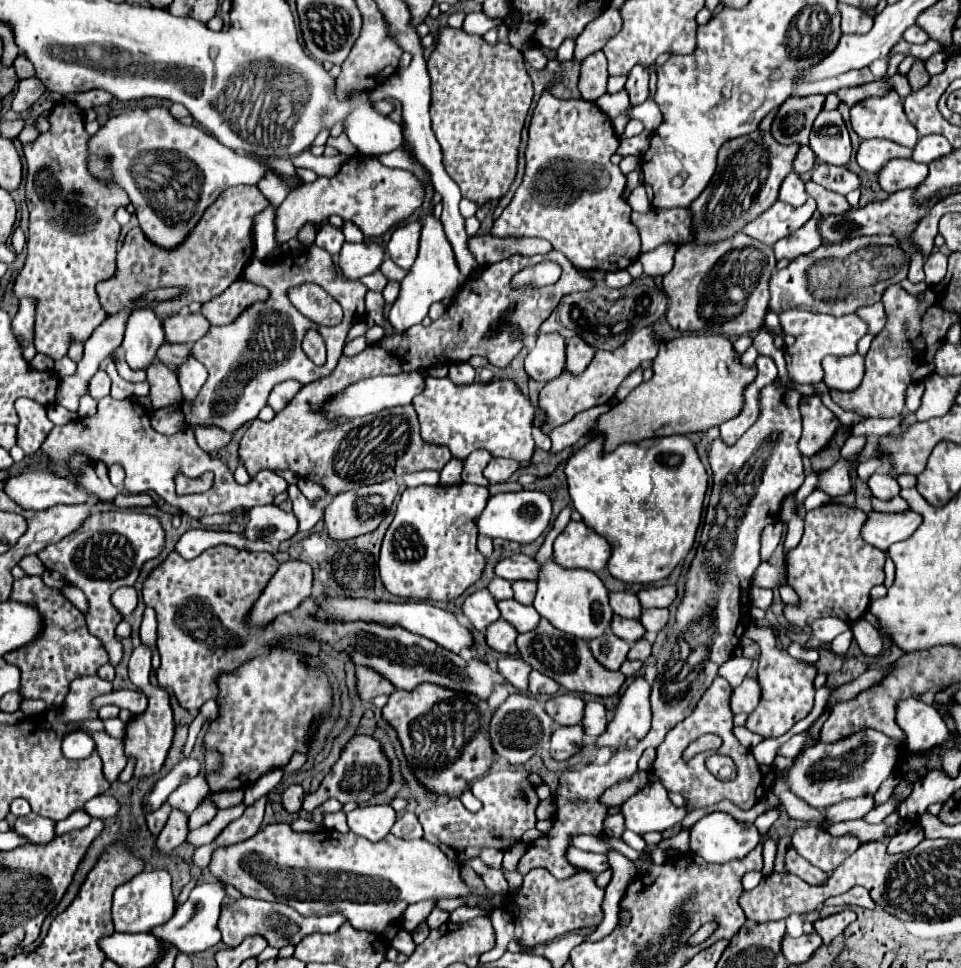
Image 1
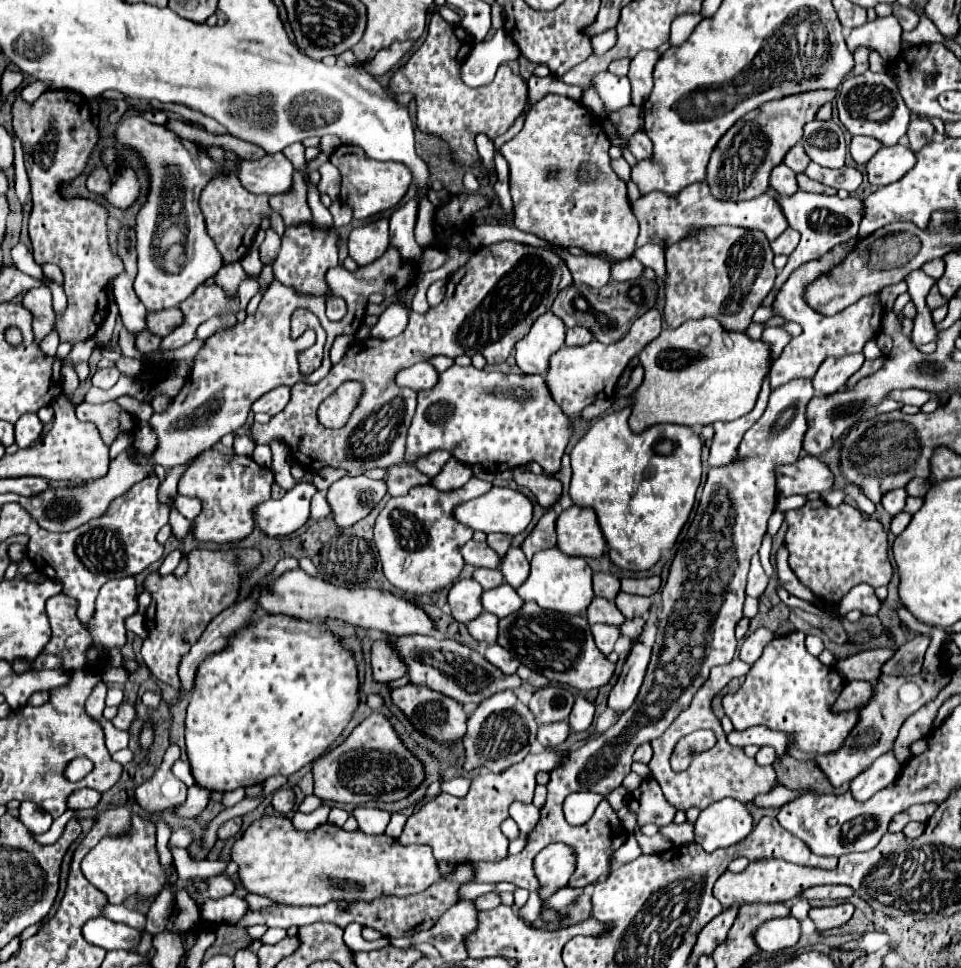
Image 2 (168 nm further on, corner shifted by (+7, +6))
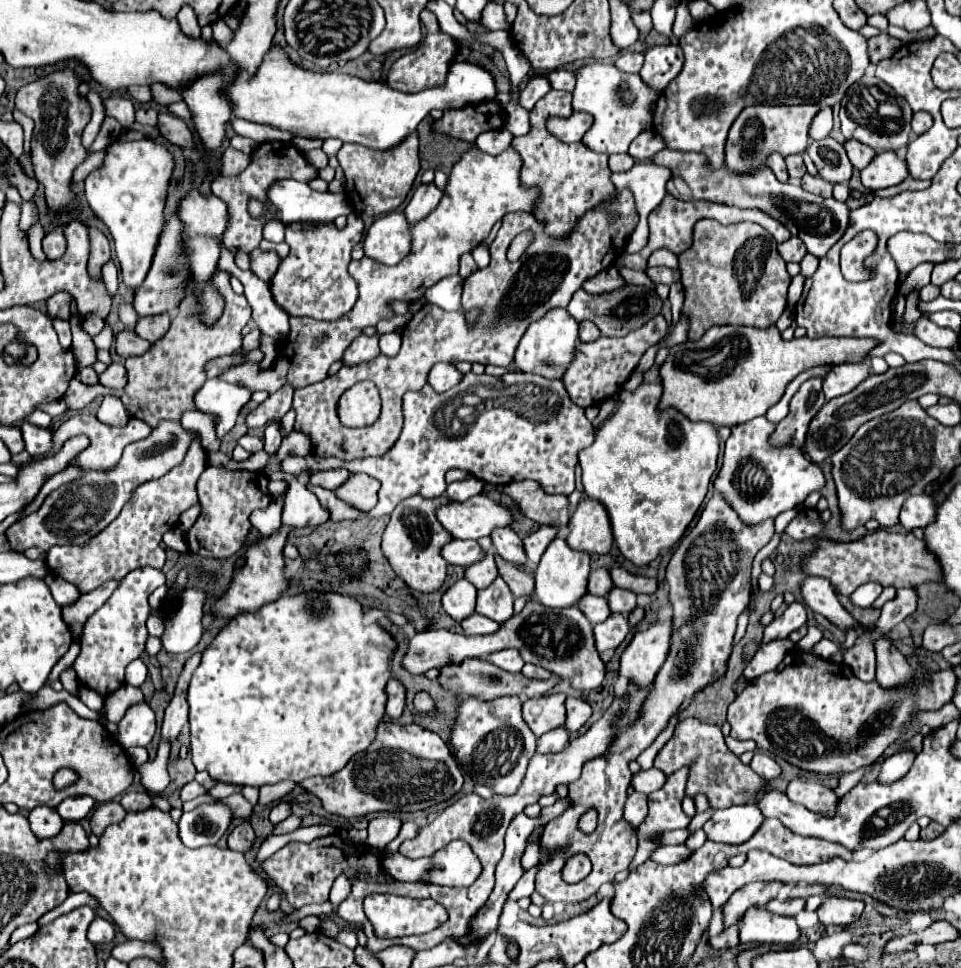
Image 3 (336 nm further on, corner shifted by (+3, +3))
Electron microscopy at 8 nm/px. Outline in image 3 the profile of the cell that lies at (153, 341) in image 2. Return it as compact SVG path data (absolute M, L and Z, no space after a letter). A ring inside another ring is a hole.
M123 330L115 336L115 352L121 360L127 360L131 356L139 356L139 354L147 352L149 346L151 346L149 342L145 342L143 338L139 338L131 330Z

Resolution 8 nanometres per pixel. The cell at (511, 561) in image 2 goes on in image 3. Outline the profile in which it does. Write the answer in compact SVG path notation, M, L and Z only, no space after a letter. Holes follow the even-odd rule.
M509 526L497 528L495 532L491 532L491 542L493 542L495 552L499 556L503 556L503 560L513 562L513 564L525 564L527 562L523 542Z

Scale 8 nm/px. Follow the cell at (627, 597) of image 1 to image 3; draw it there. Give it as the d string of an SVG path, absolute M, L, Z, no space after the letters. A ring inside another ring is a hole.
M599 568L599 570L593 570L593 572L591 572L589 584L587 584L587 592L589 592L589 594L607 596L607 592L609 592L611 588L613 588L613 582L611 582L609 570Z

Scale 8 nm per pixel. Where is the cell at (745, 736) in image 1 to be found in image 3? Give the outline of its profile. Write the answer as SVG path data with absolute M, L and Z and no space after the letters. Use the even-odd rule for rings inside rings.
M727 736L727 738L725 738L725 744L727 744L727 748L731 748L731 752L735 752L737 756L741 756L741 754L747 752L747 750L755 750L755 742L753 742L753 740L735 740L735 738Z

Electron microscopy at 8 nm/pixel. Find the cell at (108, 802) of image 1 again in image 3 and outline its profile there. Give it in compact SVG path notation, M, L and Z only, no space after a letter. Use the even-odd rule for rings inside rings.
M77 796L77 798L63 800L57 806L57 812L59 812L59 816L65 822L79 822L81 818L85 818L91 812L93 806L95 806L93 798L89 798L89 796Z

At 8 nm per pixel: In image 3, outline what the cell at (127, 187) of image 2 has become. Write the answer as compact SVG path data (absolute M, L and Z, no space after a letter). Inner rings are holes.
M113 140L113 144L109 144L105 150L103 164L85 178L87 202L95 216L109 228L115 240L123 280L133 290L145 280L165 226L163 210L173 168L175 162L171 152L157 140Z

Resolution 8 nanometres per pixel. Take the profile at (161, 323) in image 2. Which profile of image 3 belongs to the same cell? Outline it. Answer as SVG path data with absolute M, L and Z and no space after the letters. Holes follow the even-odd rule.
M167 312L159 314L159 316L139 318L135 332L137 332L137 336L141 336L147 342L155 342L169 330L169 322L171 322L171 316Z

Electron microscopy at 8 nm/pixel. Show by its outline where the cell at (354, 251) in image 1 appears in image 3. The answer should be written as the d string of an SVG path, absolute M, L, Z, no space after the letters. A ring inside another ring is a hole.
M391 212L377 218L365 234L363 250L365 256L381 264L399 264L411 250L411 224L407 224L403 212Z

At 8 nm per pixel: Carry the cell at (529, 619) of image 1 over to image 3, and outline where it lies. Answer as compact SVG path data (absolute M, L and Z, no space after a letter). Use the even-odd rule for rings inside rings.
M497 576L489 588L483 588L477 592L475 612L499 624L513 616L513 594L501 576Z

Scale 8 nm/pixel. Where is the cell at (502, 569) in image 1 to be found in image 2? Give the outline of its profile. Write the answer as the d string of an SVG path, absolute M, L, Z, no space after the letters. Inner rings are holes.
M469 541L461 547L465 563L473 567L487 567L487 569L499 569L503 557L499 557L487 543L475 543Z

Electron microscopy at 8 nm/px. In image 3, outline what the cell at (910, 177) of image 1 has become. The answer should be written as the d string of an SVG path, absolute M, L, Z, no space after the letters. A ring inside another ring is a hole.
M879 152L863 170L861 182L867 190L889 188L907 178L907 164L895 152Z

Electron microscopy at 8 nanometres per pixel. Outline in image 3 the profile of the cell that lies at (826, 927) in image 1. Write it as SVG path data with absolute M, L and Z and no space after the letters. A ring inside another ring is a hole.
M829 896L819 906L817 914L819 914L819 922L825 924L825 926L829 926L829 924L849 926L861 916L863 908L865 908L863 900L851 900L851 898L843 898L843 896Z

